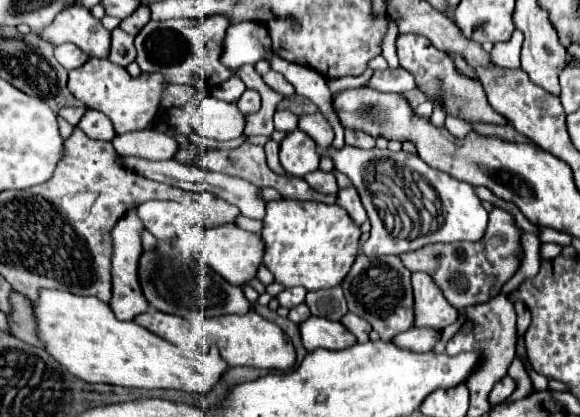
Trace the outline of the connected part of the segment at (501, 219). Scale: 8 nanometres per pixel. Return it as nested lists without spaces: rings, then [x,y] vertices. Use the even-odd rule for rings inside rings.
[[[495,207],[489,213],[489,227],[483,243],[437,243],[427,245],[419,251],[407,253],[401,257],[403,265],[411,271],[423,271],[431,275],[435,285],[443,291],[445,299],[455,309],[465,309],[469,305],[485,303],[491,297],[499,295],[499,289],[515,275],[519,259],[515,257],[521,249],[521,233],[515,227],[515,221],[509,213]]]

